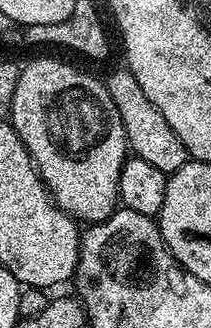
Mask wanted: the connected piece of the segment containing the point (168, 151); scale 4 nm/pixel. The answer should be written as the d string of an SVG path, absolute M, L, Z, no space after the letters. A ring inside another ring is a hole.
M128 68L111 71L109 78L104 79L104 83L111 96L111 104L115 104L115 112L119 112L119 120L123 124L125 140L132 157L147 160L147 164L159 168L159 172L167 176L183 168L183 164L190 161L183 140L179 140L171 124L163 120L163 112L159 112L159 108L155 108L155 104L147 100L147 92L143 92L139 80L135 80L135 76Z

